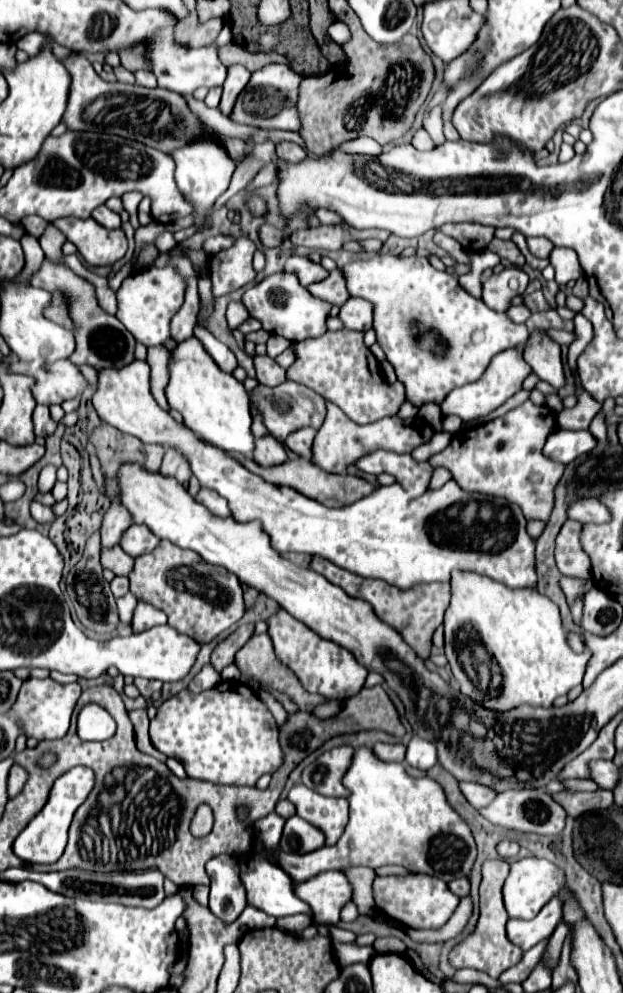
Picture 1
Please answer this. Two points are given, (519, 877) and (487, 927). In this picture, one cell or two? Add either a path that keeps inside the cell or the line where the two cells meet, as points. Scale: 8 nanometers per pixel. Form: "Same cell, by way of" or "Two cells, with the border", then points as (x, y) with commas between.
Two cells, with the border (510, 861), (511, 872), (503, 885), (503, 901), (510, 918)

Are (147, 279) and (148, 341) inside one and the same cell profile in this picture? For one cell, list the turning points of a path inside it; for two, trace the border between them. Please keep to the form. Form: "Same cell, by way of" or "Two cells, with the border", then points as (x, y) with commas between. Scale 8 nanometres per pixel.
Same cell, by way of (137, 322)

